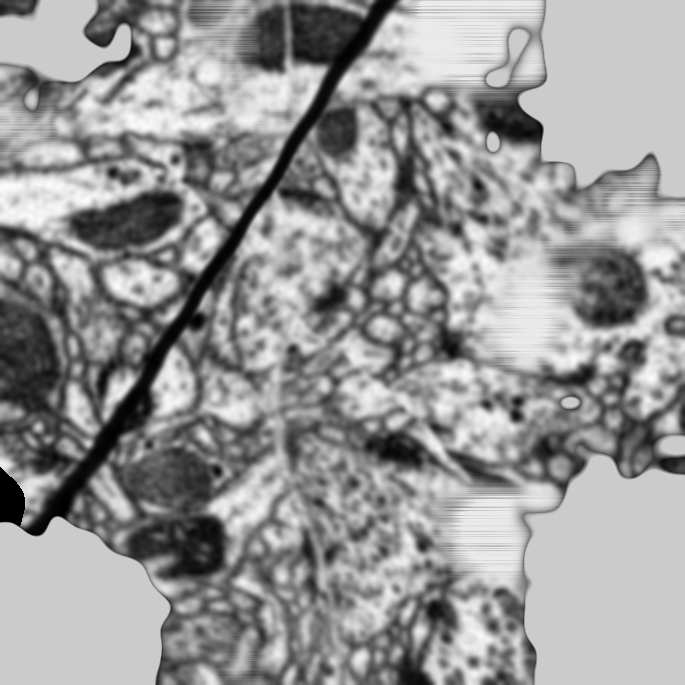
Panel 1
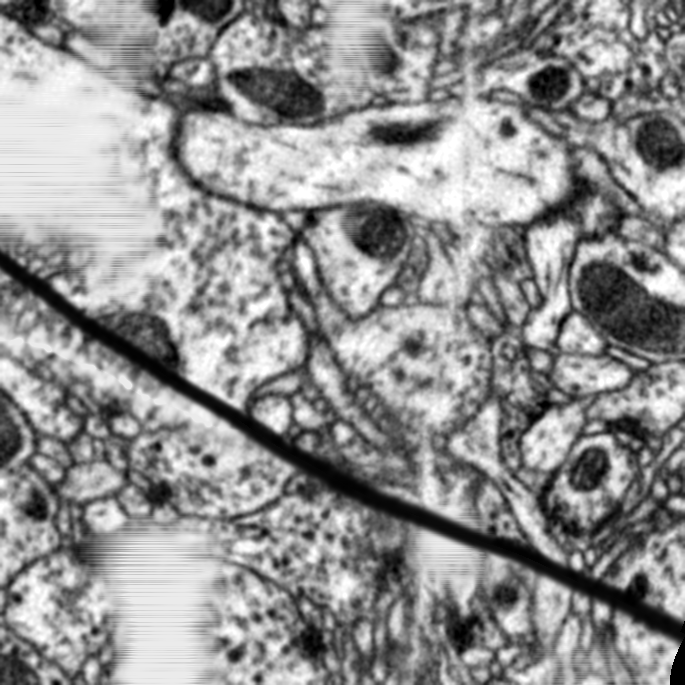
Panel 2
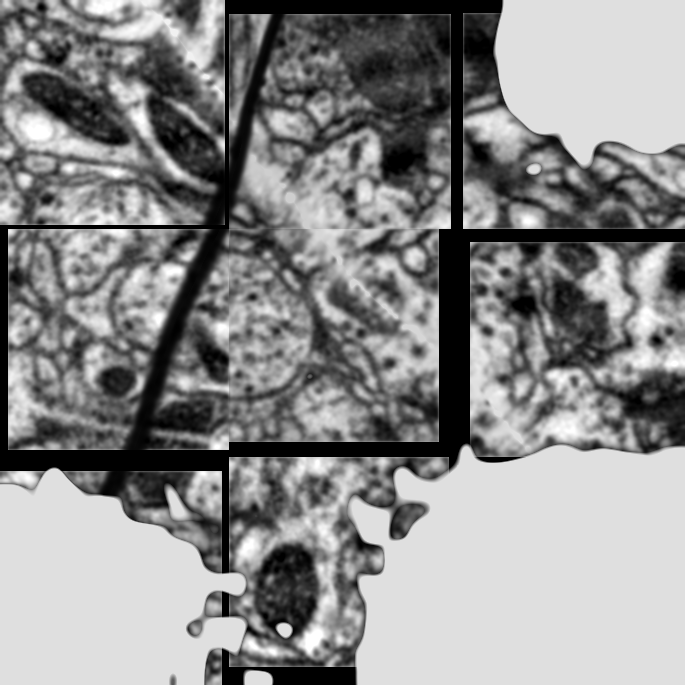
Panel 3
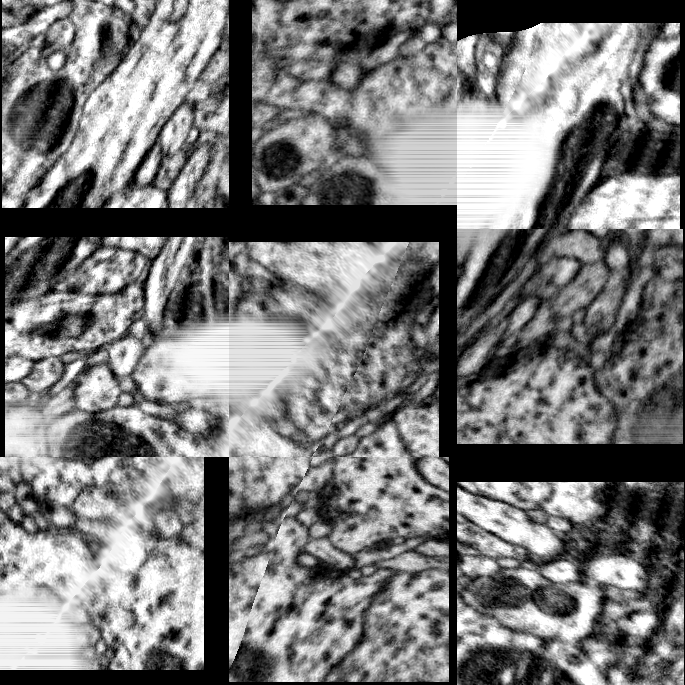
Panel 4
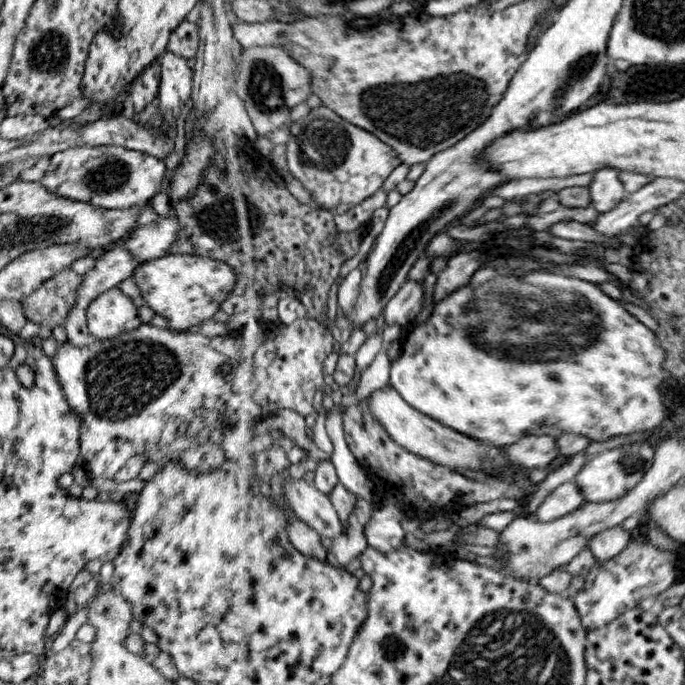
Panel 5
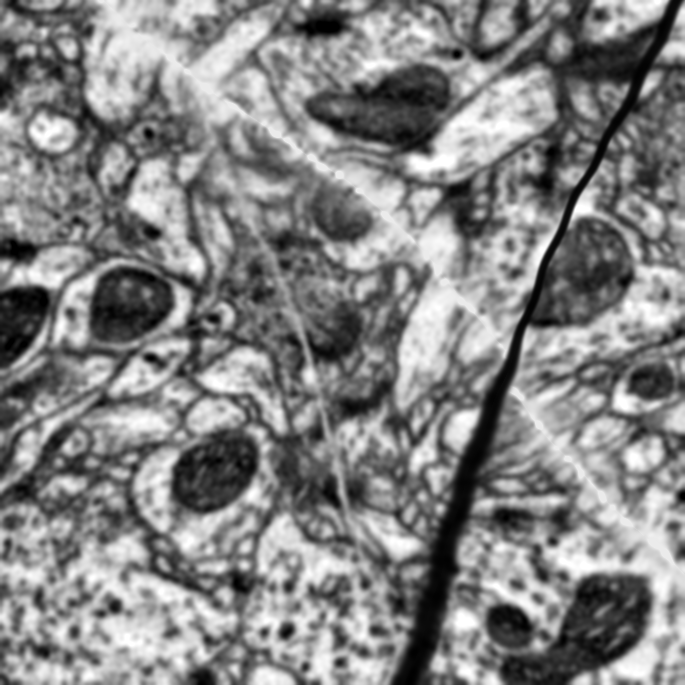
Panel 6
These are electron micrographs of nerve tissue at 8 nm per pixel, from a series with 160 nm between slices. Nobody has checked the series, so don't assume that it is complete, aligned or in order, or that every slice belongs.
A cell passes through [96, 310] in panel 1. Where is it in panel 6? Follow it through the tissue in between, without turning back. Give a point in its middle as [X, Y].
[144, 422]

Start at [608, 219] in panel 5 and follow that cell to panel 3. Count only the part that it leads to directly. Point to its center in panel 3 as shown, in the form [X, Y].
[257, 137]

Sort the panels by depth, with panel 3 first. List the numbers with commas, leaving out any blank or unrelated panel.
3, 4, 5, 6, 2, 1

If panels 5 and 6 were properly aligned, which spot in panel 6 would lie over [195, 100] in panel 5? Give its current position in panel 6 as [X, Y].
[199, 193]

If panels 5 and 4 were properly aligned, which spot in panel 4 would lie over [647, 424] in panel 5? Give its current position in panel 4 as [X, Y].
[622, 521]

